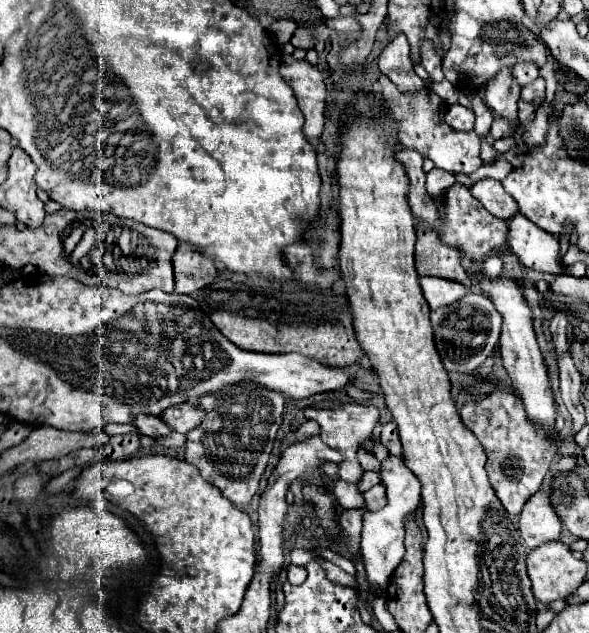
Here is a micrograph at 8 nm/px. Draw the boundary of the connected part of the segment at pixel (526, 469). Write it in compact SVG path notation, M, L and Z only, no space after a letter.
M495 391L481 401L469 401L461 409L461 421L477 437L487 455L487 475L497 499L511 515L521 513L529 495L537 493L543 477L549 471L551 459L557 453L557 439L549 439L541 427L529 423L521 399L507 391Z

